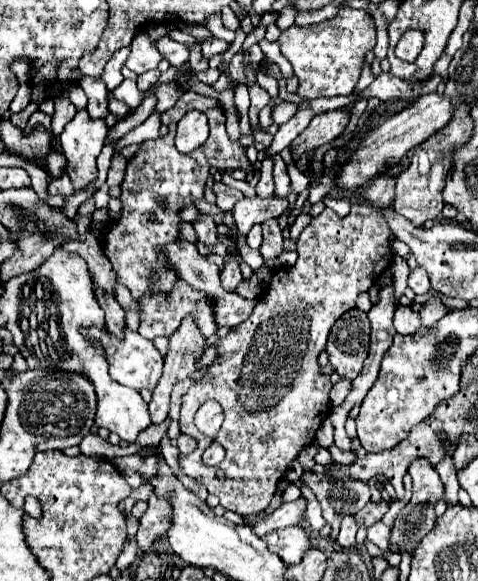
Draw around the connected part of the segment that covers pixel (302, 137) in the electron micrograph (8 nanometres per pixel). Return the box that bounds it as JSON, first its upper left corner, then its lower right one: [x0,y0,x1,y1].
[292,109,350,159]

